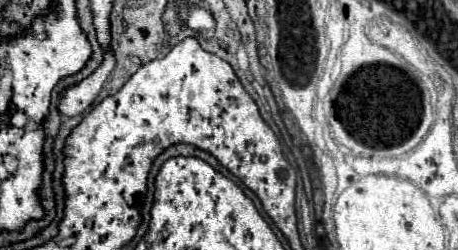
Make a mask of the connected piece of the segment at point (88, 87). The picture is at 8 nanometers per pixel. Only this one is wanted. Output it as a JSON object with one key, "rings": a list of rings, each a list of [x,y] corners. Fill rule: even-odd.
{"rings":[[[104,56],[104,64],[86,80],[82,80],[80,84],[68,88],[62,92],[58,110],[64,116],[78,116],[82,114],[98,96],[102,82],[106,80],[106,76],[110,74],[110,70],[114,68],[114,56]]]}

